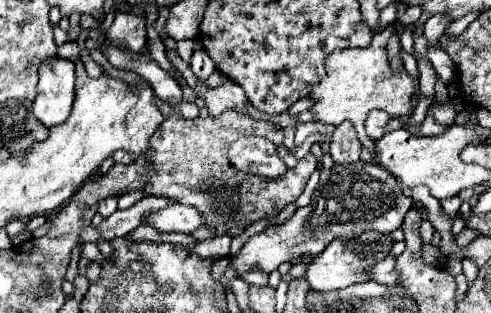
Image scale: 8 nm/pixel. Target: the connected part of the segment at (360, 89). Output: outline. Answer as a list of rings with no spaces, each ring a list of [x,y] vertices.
[[[389,25],[385,31],[379,31],[373,35],[373,41],[365,49],[343,49],[333,51],[327,61],[327,77],[321,79],[311,89],[311,97],[317,101],[313,105],[315,119],[321,123],[339,125],[341,121],[351,121],[359,133],[359,139],[365,149],[369,149],[375,155],[375,141],[367,137],[363,129],[363,121],[369,111],[382,109],[391,116],[400,117],[407,115],[413,107],[413,95],[417,89],[417,77],[407,75],[407,71],[401,67],[399,73],[395,73],[389,65],[387,57],[387,41],[393,35],[395,25]]]

